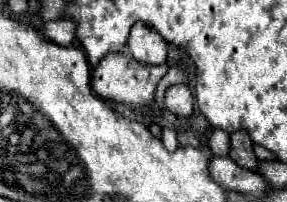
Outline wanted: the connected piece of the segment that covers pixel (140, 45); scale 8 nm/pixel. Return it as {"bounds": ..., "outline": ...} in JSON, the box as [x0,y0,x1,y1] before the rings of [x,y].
{"bounds":[127,22,167,64],"outline":[[[137,22],[131,28],[127,46],[131,56],[143,64],[165,64],[167,62],[167,42],[151,26]]]}

